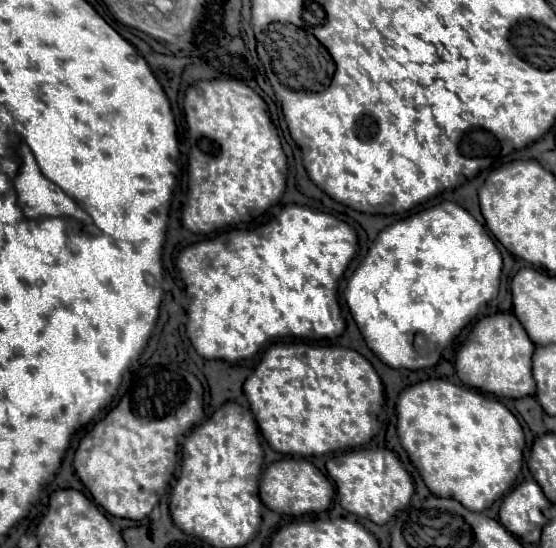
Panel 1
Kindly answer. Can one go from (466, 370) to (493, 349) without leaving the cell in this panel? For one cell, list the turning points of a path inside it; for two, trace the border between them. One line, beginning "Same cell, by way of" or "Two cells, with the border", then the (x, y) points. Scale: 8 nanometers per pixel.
Same cell, by way of (472, 351)

